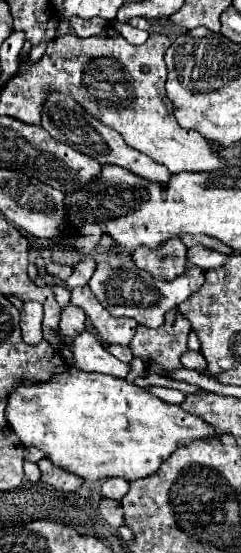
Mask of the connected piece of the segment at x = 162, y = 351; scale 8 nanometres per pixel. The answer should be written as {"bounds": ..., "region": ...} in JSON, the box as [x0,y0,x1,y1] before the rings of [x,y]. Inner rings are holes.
{"bounds":[129,308,191,376],"region":[[[173,308],[165,314],[165,322],[159,328],[139,324],[129,348],[133,356],[145,362],[147,374],[167,376],[169,372],[183,368],[181,354],[187,350],[189,332],[191,322]]]}

